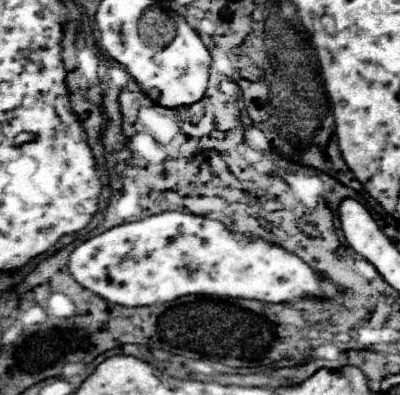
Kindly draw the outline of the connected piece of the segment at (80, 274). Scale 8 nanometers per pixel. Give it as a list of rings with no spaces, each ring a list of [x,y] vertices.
[[[185,212],[153,214],[137,222],[119,224],[111,230],[105,230],[103,234],[97,234],[95,238],[89,238],[71,252],[69,272],[87,290],[95,292],[107,302],[121,306],[153,306],[171,302],[185,294],[255,298],[261,302],[293,302],[301,296],[323,298],[327,284],[327,280],[315,274],[295,254],[263,240],[251,240],[247,244],[241,244],[235,234],[225,230],[221,222]]]

